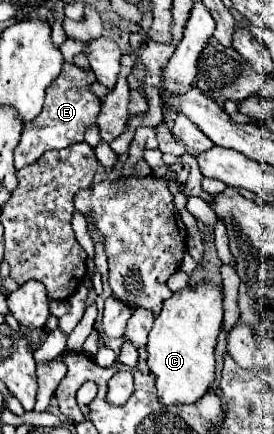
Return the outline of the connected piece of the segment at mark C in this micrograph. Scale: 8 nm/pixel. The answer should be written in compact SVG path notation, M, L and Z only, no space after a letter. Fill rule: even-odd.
M197 283L193 287L175 291L173 297L163 303L163 309L155 319L147 341L147 351L149 351L147 363L151 367L151 373L155 373L155 385L157 385L159 401L163 405L193 403L199 397L203 397L203 393L209 389L209 385L215 379L215 345L221 333L221 323L223 323L223 285Z

